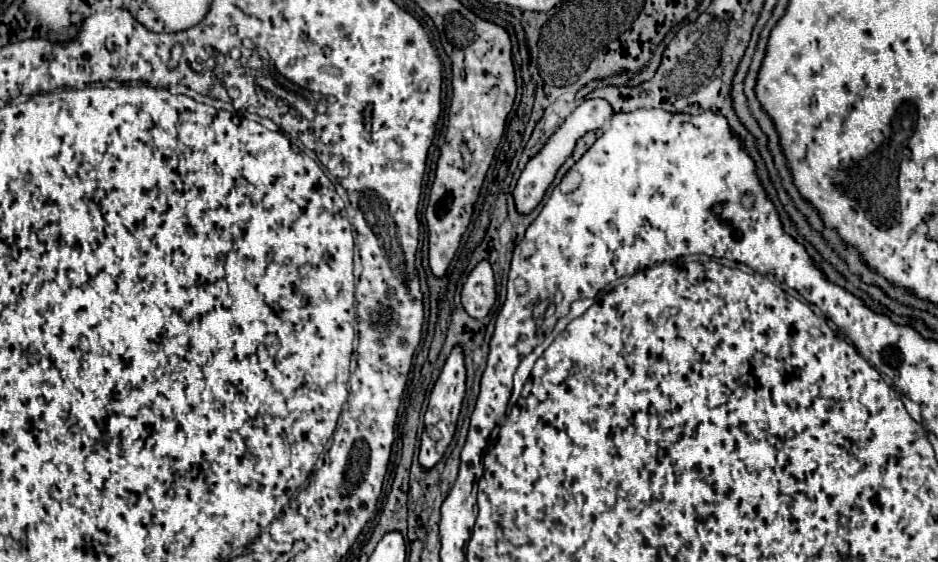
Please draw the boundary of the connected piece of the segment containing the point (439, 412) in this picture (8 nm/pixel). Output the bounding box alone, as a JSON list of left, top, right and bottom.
[420,346,466,470]

